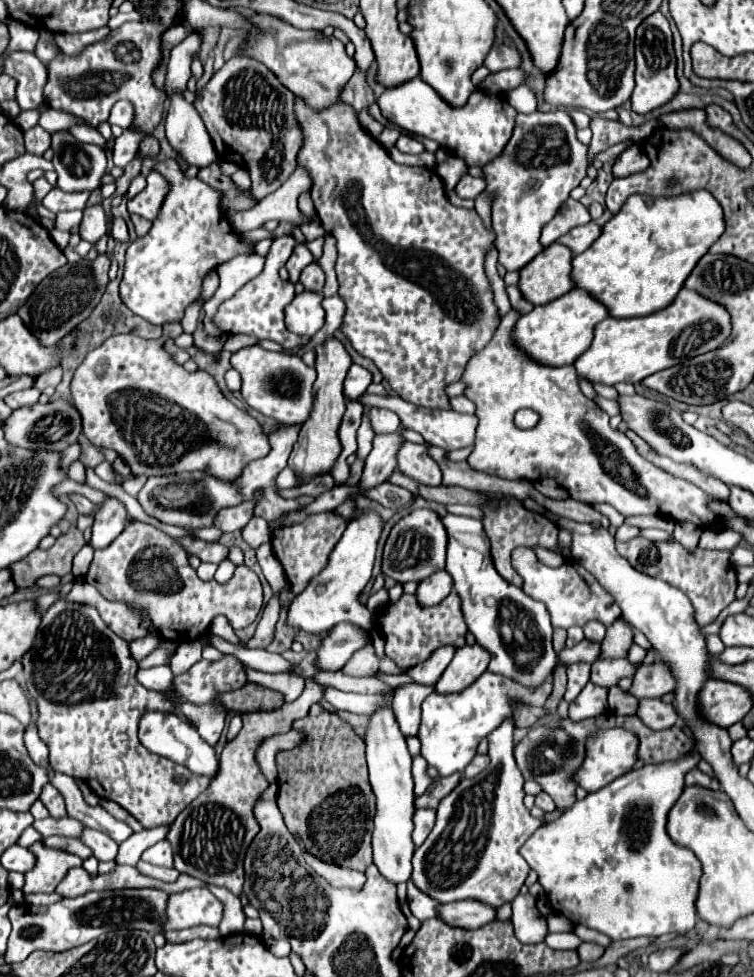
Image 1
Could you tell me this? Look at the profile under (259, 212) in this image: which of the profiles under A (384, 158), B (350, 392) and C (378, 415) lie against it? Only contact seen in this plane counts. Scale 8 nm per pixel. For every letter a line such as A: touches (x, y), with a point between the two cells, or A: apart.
A: touches (307, 175)
B: apart
C: apart

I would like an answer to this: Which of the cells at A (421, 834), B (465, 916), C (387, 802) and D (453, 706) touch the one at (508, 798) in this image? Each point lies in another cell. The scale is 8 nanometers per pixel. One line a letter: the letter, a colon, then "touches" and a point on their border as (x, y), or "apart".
A: touches (430, 831)
B: touches (471, 898)
C: touches (411, 862)
D: touches (499, 724)

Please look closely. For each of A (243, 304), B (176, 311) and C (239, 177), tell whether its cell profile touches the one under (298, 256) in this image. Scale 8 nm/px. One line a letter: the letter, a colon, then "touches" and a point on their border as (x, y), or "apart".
A: touches (290, 253)
B: apart
C: apart

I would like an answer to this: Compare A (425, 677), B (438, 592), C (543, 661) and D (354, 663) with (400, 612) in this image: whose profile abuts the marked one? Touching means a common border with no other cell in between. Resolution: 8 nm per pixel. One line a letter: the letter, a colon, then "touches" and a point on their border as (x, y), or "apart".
A: touches (430, 656)
B: touches (430, 606)
C: touches (461, 609)
D: touches (394, 662)

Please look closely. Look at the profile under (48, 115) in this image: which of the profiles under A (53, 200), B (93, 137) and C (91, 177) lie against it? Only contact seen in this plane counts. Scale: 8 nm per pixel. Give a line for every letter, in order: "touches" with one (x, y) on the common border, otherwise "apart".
A: apart
B: touches (77, 124)
C: touches (58, 130)

